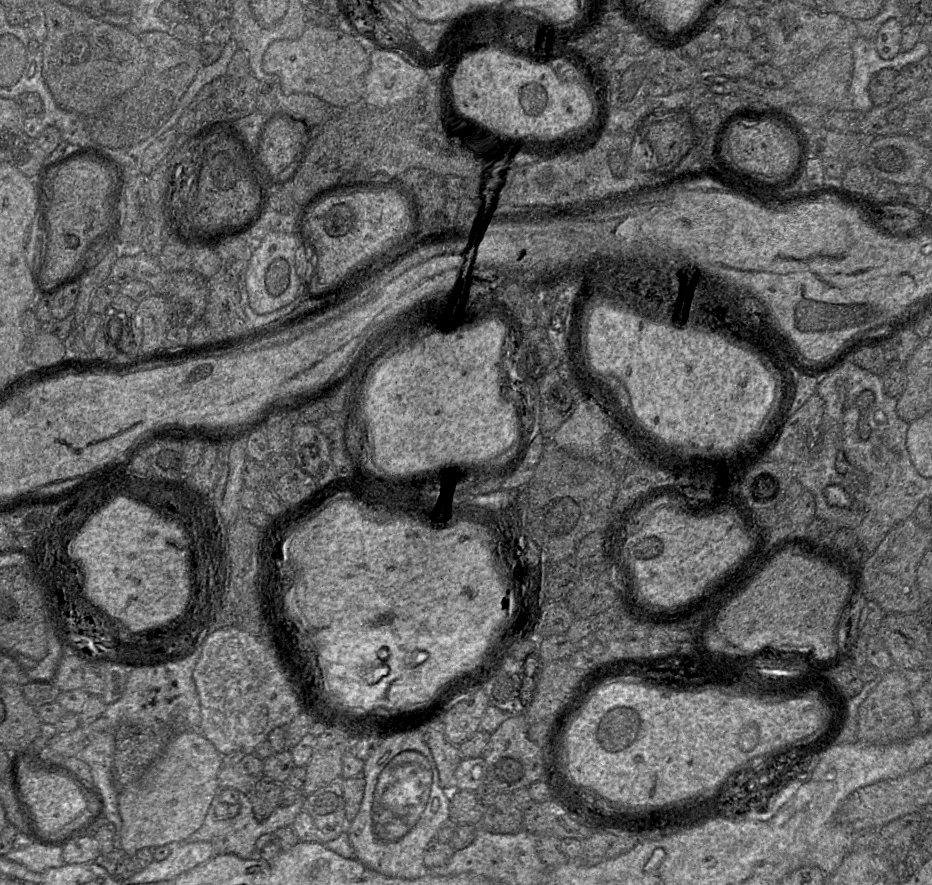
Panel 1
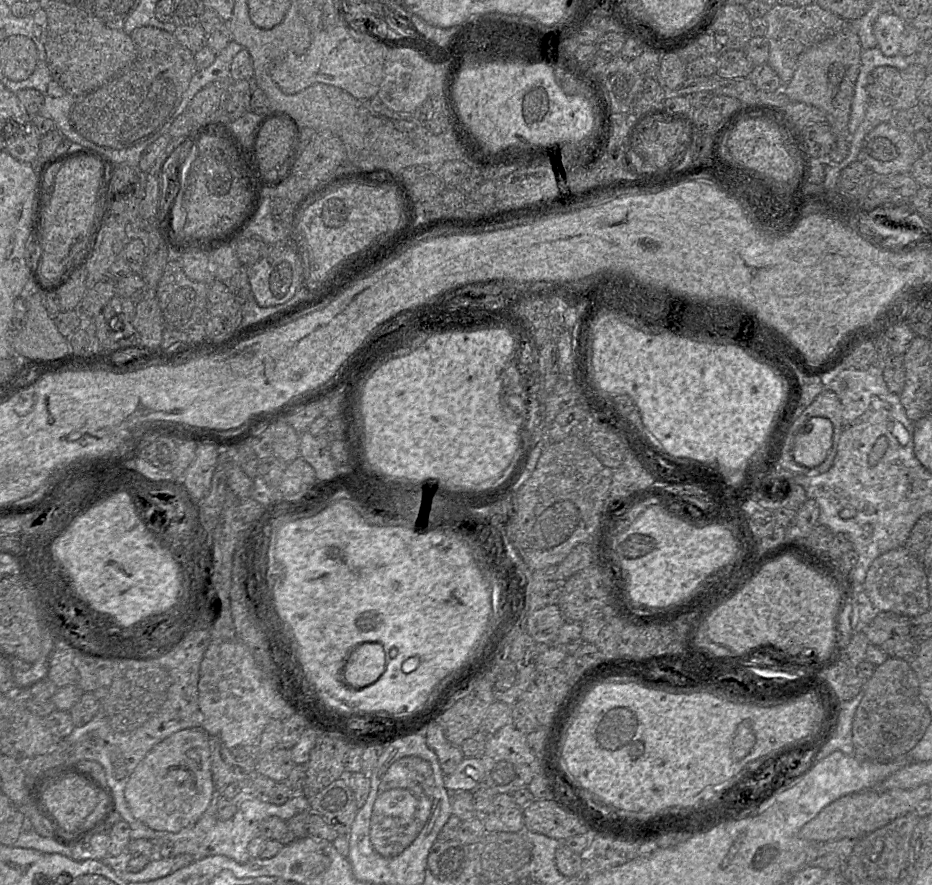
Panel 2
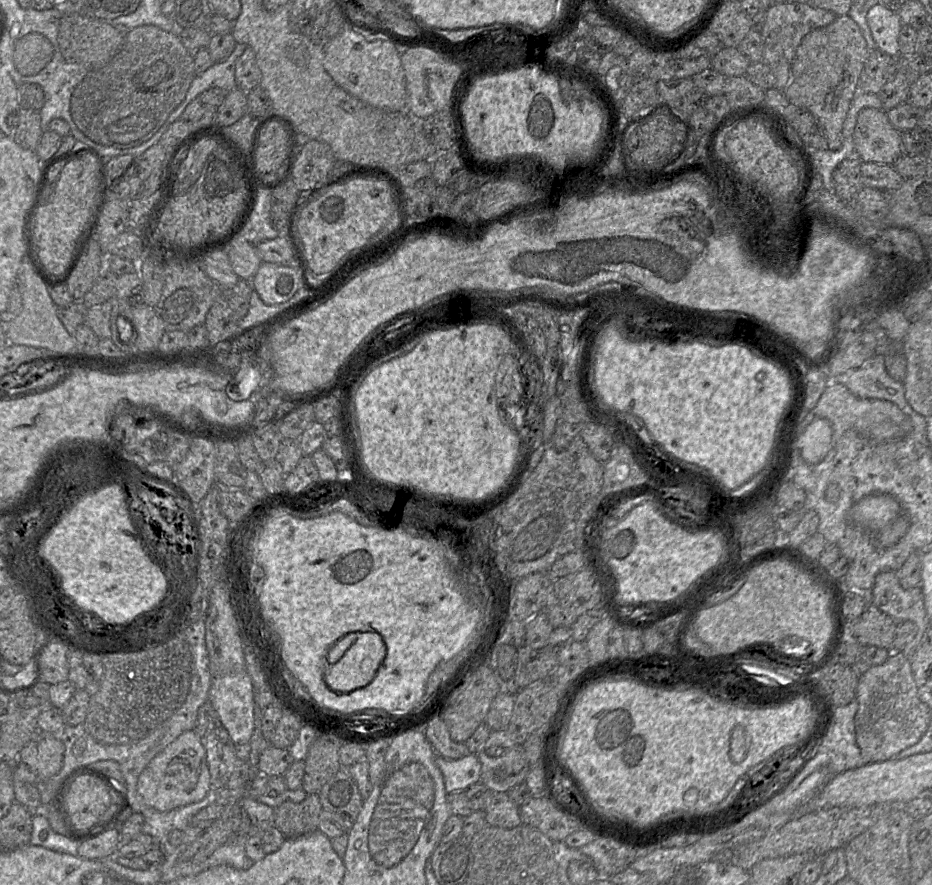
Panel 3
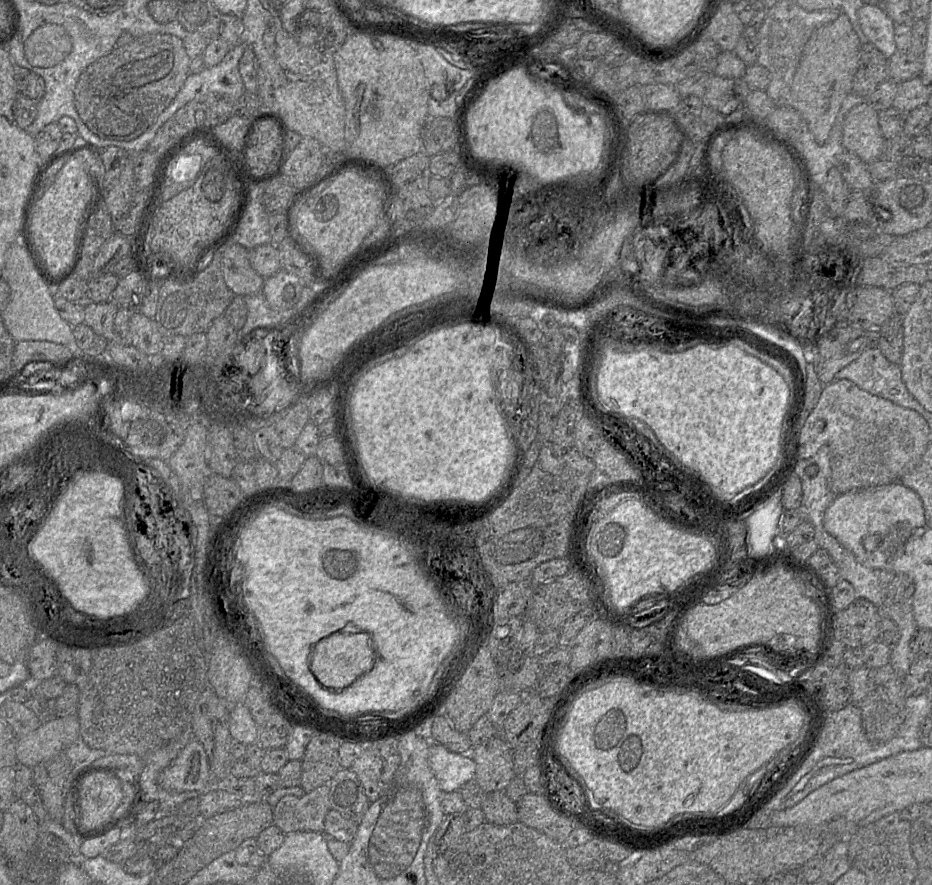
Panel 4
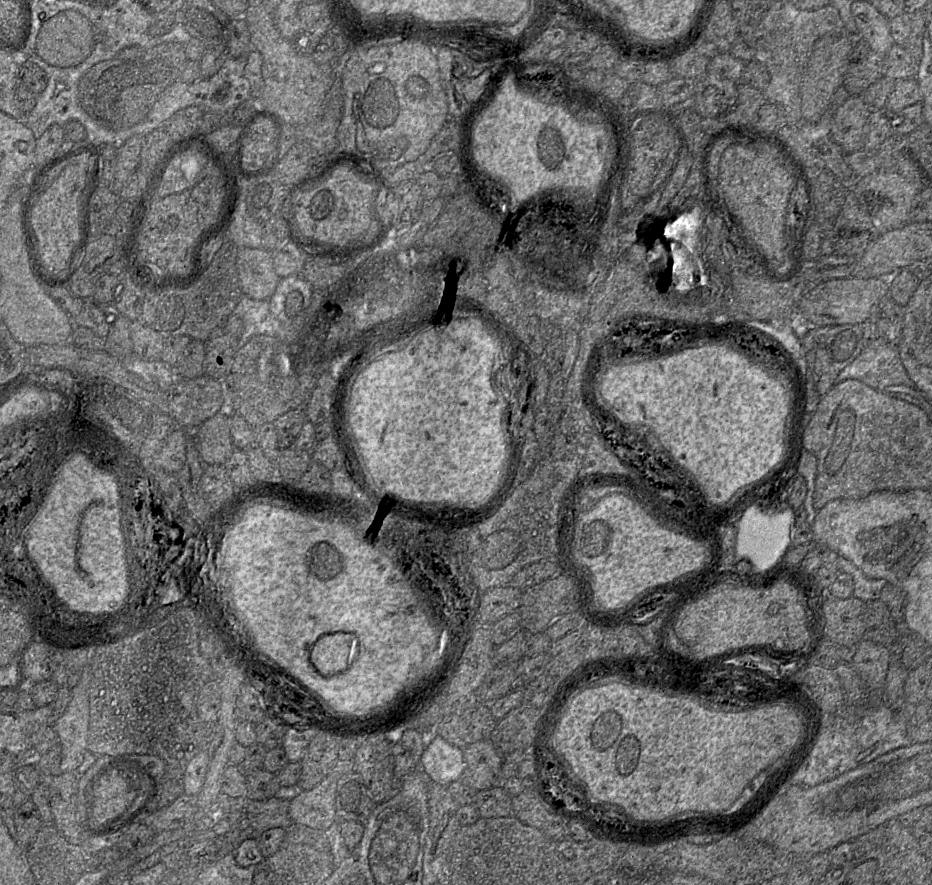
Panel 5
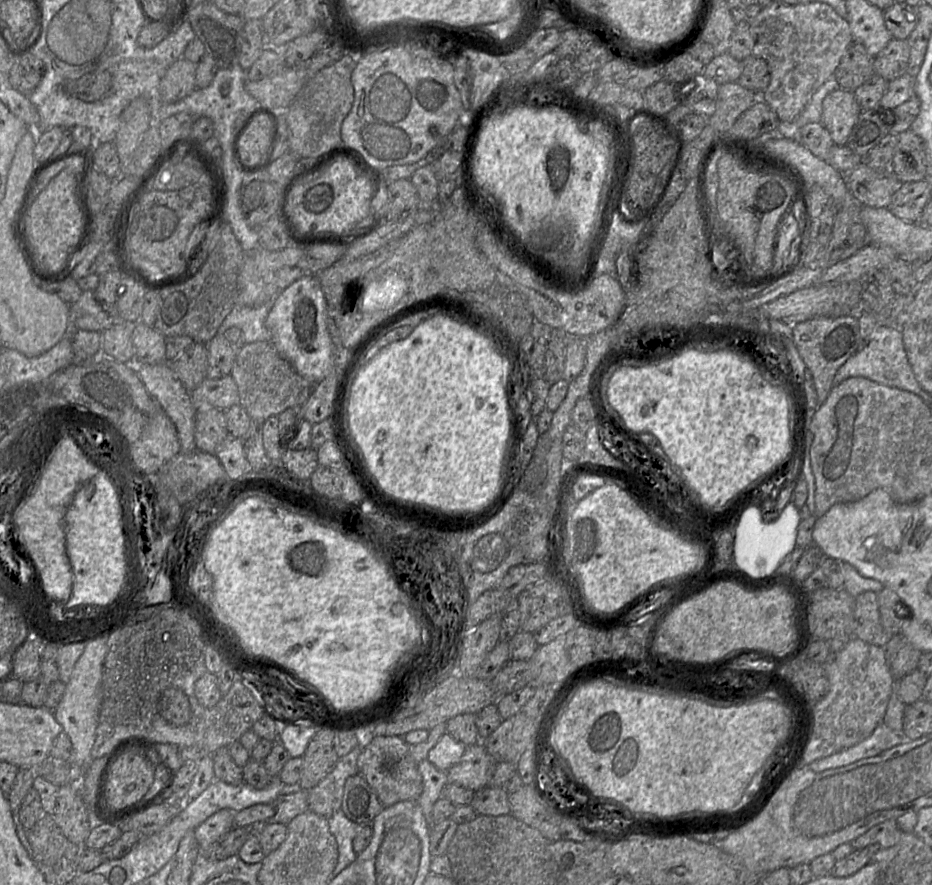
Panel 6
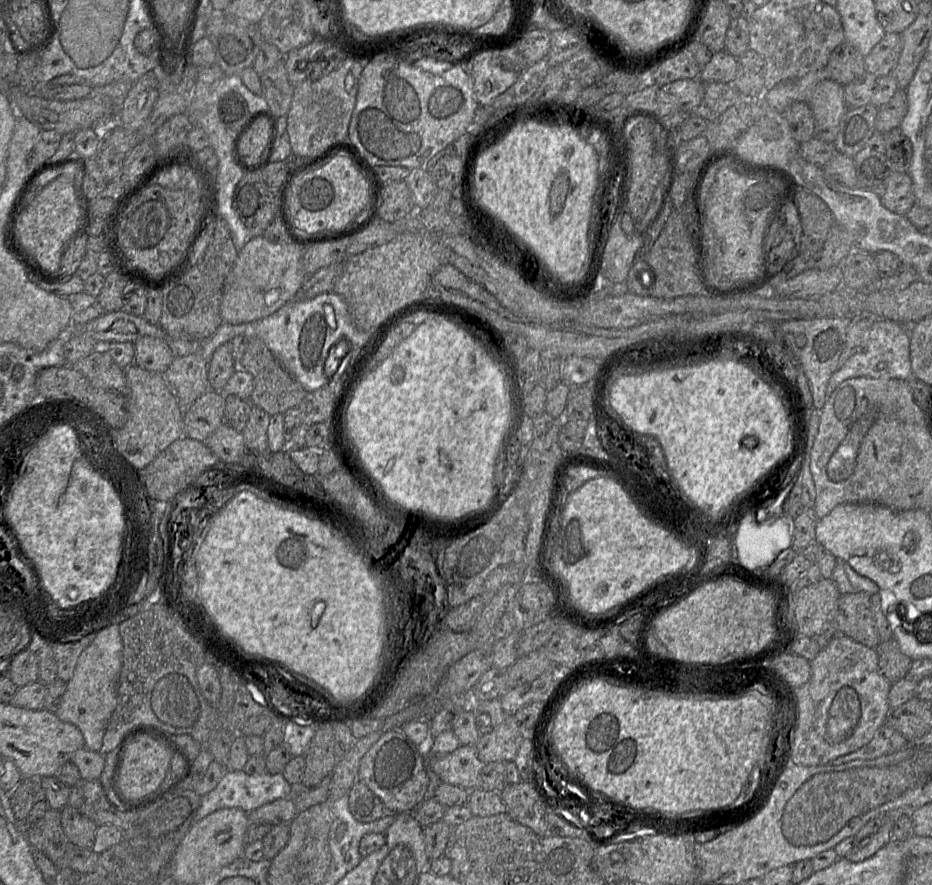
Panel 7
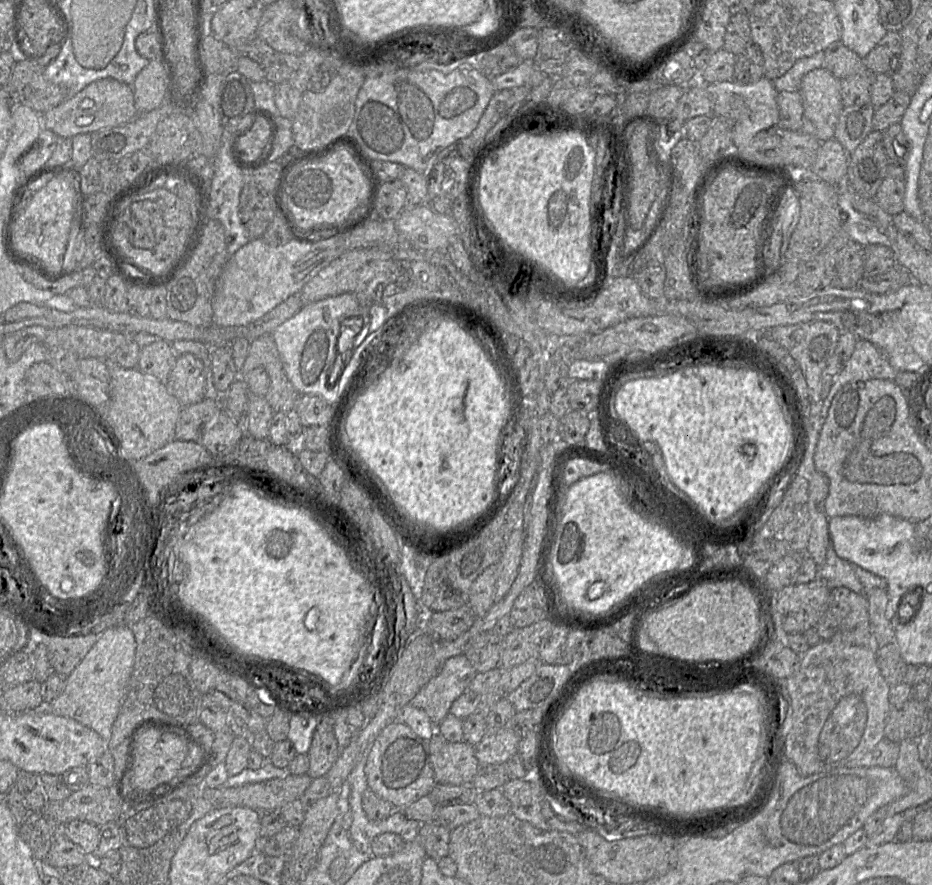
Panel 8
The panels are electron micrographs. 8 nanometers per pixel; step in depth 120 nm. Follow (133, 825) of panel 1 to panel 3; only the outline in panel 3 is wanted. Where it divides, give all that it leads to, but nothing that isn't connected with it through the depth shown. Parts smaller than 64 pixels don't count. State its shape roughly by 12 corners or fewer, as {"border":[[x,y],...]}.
{"border":[[195,730],[149,762],[137,792],[160,812],[212,793]]}

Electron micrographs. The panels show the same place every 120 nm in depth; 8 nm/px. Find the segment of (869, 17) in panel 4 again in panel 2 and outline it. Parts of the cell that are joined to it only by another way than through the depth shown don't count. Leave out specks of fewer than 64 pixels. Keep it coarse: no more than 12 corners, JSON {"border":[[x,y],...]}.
{"border":[[892,11],[875,21],[878,48],[885,56],[900,53],[906,22]]}

